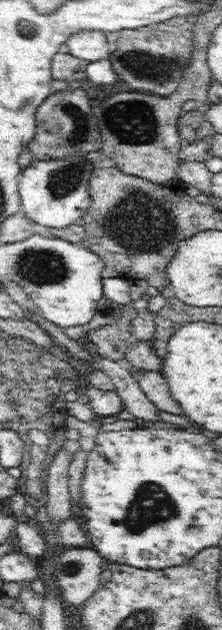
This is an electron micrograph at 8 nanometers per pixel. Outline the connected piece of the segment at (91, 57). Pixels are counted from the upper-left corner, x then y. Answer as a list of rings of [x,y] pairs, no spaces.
[[[101,31],[78,32],[70,36],[66,44],[72,56],[90,63],[109,58],[111,53],[105,34]]]

